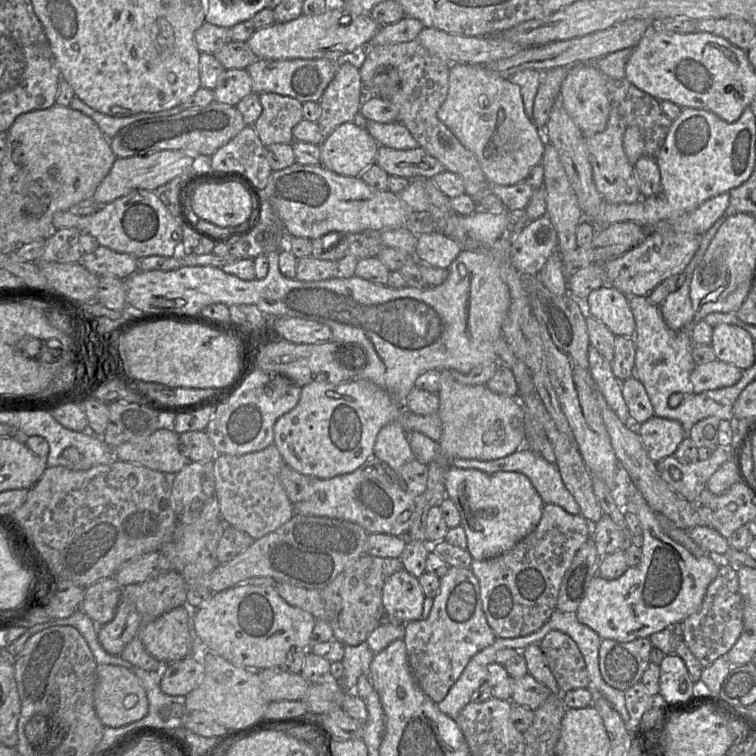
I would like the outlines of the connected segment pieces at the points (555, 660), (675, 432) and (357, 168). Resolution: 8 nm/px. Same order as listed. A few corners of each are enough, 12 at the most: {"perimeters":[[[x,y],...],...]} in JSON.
{"perimeters":[[[569,635],[539,647],[562,693],[588,689],[584,658]],[[655,415],[637,433],[655,463],[686,437],[678,421]],[[346,122],[320,144],[320,165],[359,177],[378,148],[363,123]]]}

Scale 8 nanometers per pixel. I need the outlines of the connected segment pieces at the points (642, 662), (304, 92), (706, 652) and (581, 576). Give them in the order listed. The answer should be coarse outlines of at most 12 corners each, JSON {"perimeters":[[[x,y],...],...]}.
{"perimeters":[[[649,637],[602,639],[603,681],[625,692],[650,663]],[[257,59],[253,93],[319,102],[335,76],[329,59]],[[721,559],[684,641],[705,668],[739,638],[738,574]],[[591,537],[563,576],[556,602],[576,612],[601,556]]]}

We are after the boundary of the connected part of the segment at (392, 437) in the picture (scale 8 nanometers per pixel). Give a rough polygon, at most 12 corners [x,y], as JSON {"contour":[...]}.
{"contour":[[400,422],[376,436],[373,457],[399,470],[414,459]]}

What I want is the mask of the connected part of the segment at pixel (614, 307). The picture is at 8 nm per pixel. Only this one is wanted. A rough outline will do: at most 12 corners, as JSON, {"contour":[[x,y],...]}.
{"contour":[[611,285],[592,291],[587,314],[615,336],[634,338],[628,297]]}

